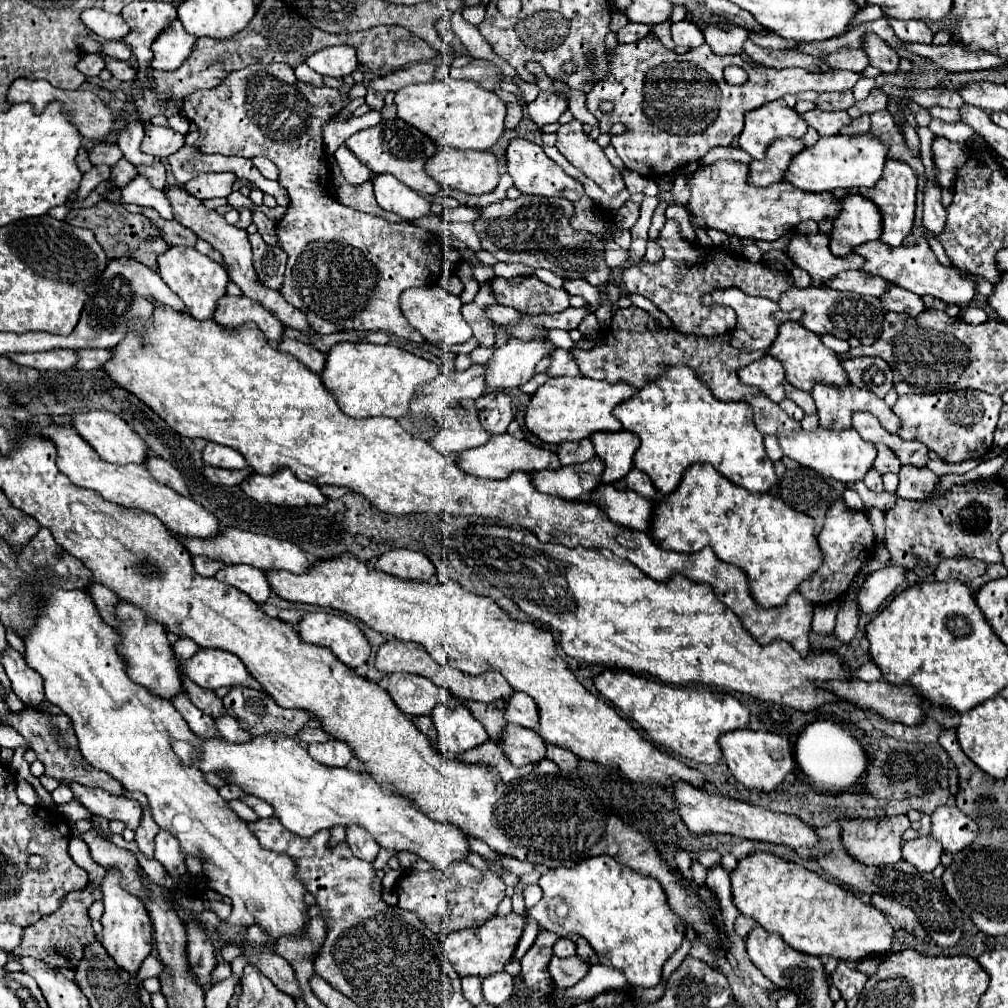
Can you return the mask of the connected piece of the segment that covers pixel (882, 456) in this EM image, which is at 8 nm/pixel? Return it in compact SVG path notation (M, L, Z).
M876 446L876 450L878 450L878 456L873 464L873 468L878 470L878 472L882 472L882 474L886 474L886 472L900 472L900 462L898 462L898 456L888 448L888 446Z

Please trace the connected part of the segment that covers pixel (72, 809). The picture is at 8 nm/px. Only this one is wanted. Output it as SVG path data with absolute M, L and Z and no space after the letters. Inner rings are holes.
M76 800L60 806L58 810L66 816L66 820L80 820L80 818L90 818L90 816L92 816L92 814L90 814L80 802L76 802Z

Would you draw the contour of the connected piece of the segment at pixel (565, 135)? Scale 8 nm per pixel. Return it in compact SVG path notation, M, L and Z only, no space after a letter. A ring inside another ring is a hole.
M578 120L558 128L556 148L574 168L594 180L608 196L618 196L626 188L622 174L610 164L604 150L582 132L582 124Z

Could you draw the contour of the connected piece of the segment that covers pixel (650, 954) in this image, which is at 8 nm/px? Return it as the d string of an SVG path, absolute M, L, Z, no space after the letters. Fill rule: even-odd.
M604 854L604 856L586 858L574 864L574 868L548 870L540 878L538 886L542 888L544 896L534 908L528 910L528 916L532 916L544 930L550 930L558 936L566 934L584 936L600 956L600 962L604 966L622 970L632 986L654 988L660 982L662 966L680 946L686 924L682 922L682 918L678 918L678 914L674 914L674 910L670 910L666 892L662 890L662 884L656 882L656 878L642 876Z

